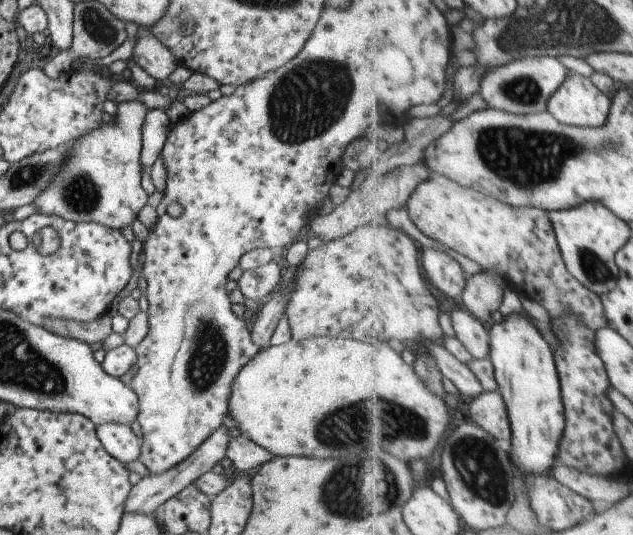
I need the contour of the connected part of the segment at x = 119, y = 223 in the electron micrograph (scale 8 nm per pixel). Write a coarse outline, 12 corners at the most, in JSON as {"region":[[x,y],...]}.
{"region":[[116,104],[63,147],[36,213],[110,230],[136,220],[140,132],[150,112]]}

